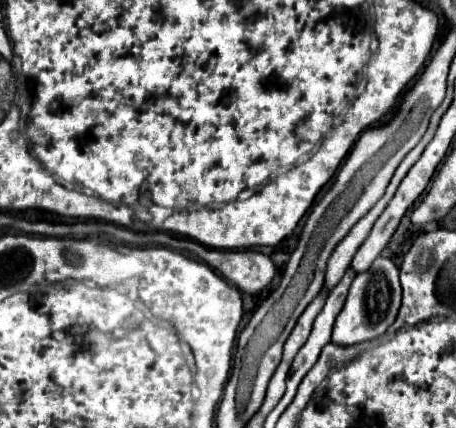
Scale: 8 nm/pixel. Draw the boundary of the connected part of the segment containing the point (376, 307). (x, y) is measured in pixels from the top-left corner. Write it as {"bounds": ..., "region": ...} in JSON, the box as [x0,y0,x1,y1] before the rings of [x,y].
{"bounds":[331,258,401,346],"region":[[[377,258],[367,272],[355,276],[355,280],[349,288],[347,302],[345,302],[341,314],[337,316],[331,342],[337,346],[353,346],[353,344],[361,344],[361,342],[379,338],[395,322],[399,306],[401,306],[399,268],[389,258]]]}

